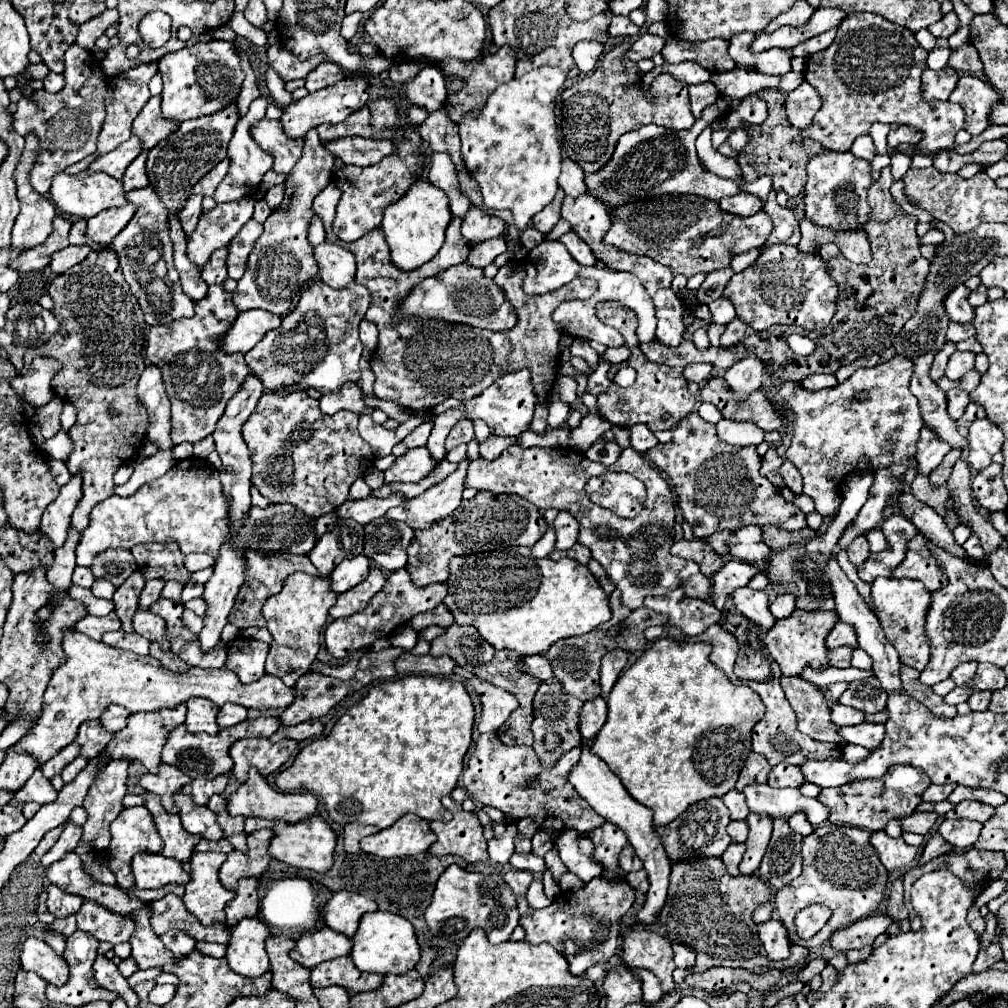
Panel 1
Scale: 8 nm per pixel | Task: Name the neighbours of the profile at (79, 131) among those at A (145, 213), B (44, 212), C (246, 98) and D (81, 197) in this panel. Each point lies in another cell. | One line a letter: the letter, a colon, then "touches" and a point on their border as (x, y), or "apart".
A: apart
B: touches (32, 164)
C: apart
D: touches (52, 180)

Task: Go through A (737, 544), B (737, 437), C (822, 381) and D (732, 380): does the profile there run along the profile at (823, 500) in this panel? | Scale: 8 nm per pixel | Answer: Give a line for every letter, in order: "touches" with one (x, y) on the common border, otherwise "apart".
A: apart
B: apart
C: touches (817, 389)
D: touches (764, 371)

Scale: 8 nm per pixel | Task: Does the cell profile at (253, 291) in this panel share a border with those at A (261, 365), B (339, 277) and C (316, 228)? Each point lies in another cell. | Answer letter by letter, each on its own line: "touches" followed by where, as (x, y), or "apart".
A: touches (307, 284)
B: touches (316, 261)
C: touches (307, 232)

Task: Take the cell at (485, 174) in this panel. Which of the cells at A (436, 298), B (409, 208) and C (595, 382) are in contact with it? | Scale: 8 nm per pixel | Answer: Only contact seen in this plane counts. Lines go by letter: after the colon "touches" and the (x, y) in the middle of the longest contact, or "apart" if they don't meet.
A: apart
B: apart
C: apart

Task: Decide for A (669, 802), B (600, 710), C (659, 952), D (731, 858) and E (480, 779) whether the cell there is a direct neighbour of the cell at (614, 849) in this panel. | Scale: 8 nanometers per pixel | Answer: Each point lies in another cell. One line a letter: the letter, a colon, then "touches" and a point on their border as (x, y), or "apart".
A: apart
B: apart
C: apart
D: apart
E: touches (595, 827)

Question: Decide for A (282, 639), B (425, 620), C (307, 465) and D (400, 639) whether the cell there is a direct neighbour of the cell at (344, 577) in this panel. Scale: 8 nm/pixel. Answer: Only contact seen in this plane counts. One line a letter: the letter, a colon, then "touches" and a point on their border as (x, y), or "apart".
A: touches (330, 587)
B: apart
C: apart
D: apart

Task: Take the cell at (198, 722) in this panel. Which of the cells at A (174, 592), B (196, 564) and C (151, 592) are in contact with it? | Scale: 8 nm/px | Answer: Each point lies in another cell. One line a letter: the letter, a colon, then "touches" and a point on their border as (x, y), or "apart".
A: apart
B: apart
C: apart

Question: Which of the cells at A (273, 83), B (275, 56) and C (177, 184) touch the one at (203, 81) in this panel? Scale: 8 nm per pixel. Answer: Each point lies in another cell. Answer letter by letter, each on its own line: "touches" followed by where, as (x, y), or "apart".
A: apart
B: apart
C: touches (208, 115)

